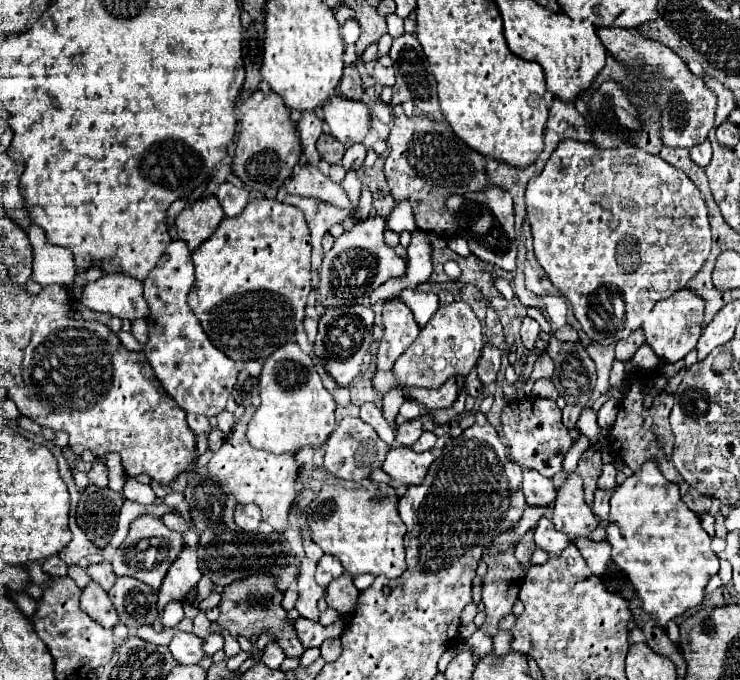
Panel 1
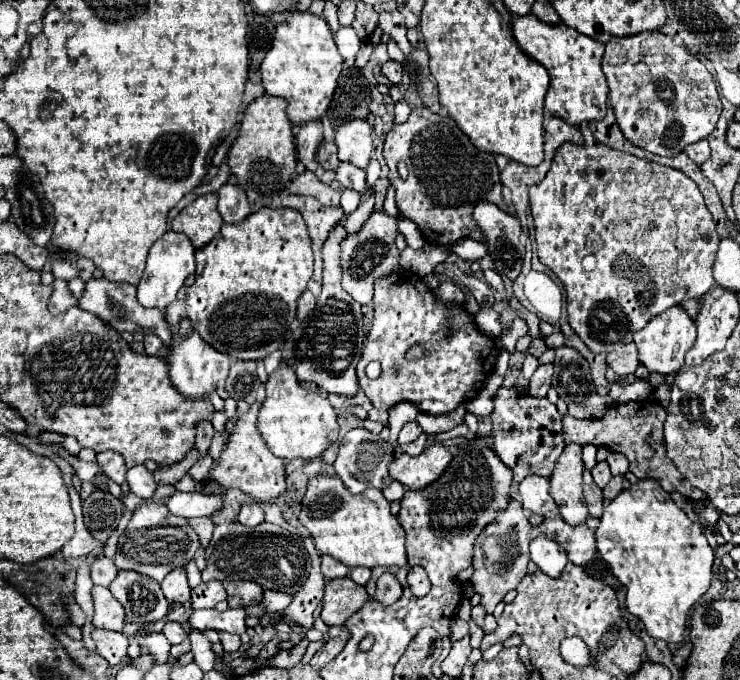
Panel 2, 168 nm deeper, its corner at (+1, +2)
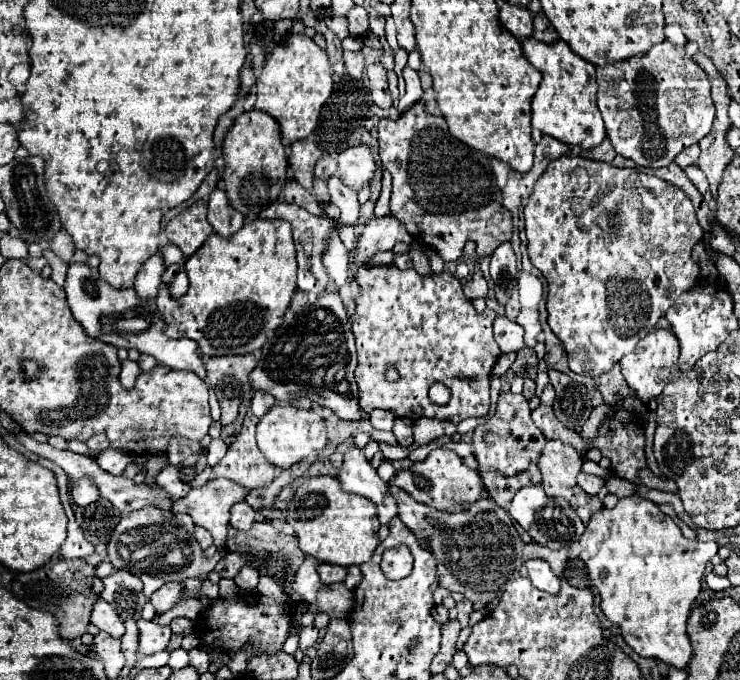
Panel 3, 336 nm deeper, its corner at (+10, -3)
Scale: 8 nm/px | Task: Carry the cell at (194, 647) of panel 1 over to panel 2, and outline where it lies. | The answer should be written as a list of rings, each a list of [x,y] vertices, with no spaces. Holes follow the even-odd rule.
[[[167,622],[165,628],[163,628],[163,634],[167,636],[167,640],[171,644],[179,644],[179,642],[183,642],[187,638],[187,632],[181,628],[179,622]]]

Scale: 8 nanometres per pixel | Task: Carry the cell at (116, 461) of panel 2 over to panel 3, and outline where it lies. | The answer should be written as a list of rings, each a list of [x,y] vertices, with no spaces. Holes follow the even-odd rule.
[[[106,449],[106,451],[102,451],[102,453],[96,457],[96,461],[98,461],[98,465],[100,465],[104,471],[108,471],[108,473],[112,473],[112,475],[122,475],[122,471],[126,469],[126,465],[130,463],[130,455],[118,453],[118,451],[114,451],[114,449]]]

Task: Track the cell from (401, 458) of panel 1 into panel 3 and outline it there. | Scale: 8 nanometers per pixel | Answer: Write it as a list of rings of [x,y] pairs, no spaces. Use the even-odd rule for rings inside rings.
[[[434,449],[422,463],[414,463],[410,469],[398,471],[394,475],[394,485],[404,489],[416,501],[438,511],[458,511],[460,505],[474,503],[482,491],[478,473],[470,469],[464,459],[450,449]]]

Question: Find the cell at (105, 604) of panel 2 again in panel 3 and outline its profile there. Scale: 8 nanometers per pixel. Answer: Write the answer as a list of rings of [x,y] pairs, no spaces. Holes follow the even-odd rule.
[[[104,599],[96,601],[96,605],[92,609],[90,623],[96,625],[100,631],[110,633],[112,637],[122,637],[124,635],[124,623],[120,621],[118,613]]]

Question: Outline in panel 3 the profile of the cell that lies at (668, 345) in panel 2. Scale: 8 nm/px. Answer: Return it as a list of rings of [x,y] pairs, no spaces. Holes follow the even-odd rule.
[[[654,329],[644,339],[638,341],[634,353],[622,357],[620,365],[622,365],[624,379],[636,391],[636,395],[642,401],[650,401],[652,397],[658,397],[662,393],[662,389],[680,373],[680,369],[678,369],[678,339],[670,329]]]

